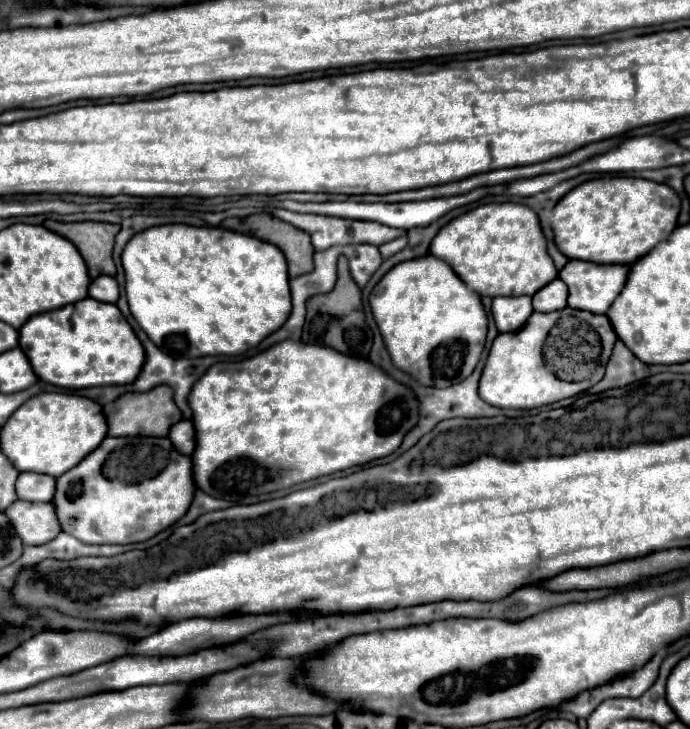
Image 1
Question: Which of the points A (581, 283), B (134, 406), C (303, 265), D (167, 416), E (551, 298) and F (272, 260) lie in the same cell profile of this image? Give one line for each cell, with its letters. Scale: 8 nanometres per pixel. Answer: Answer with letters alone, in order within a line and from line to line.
A
B D
C
E
F

